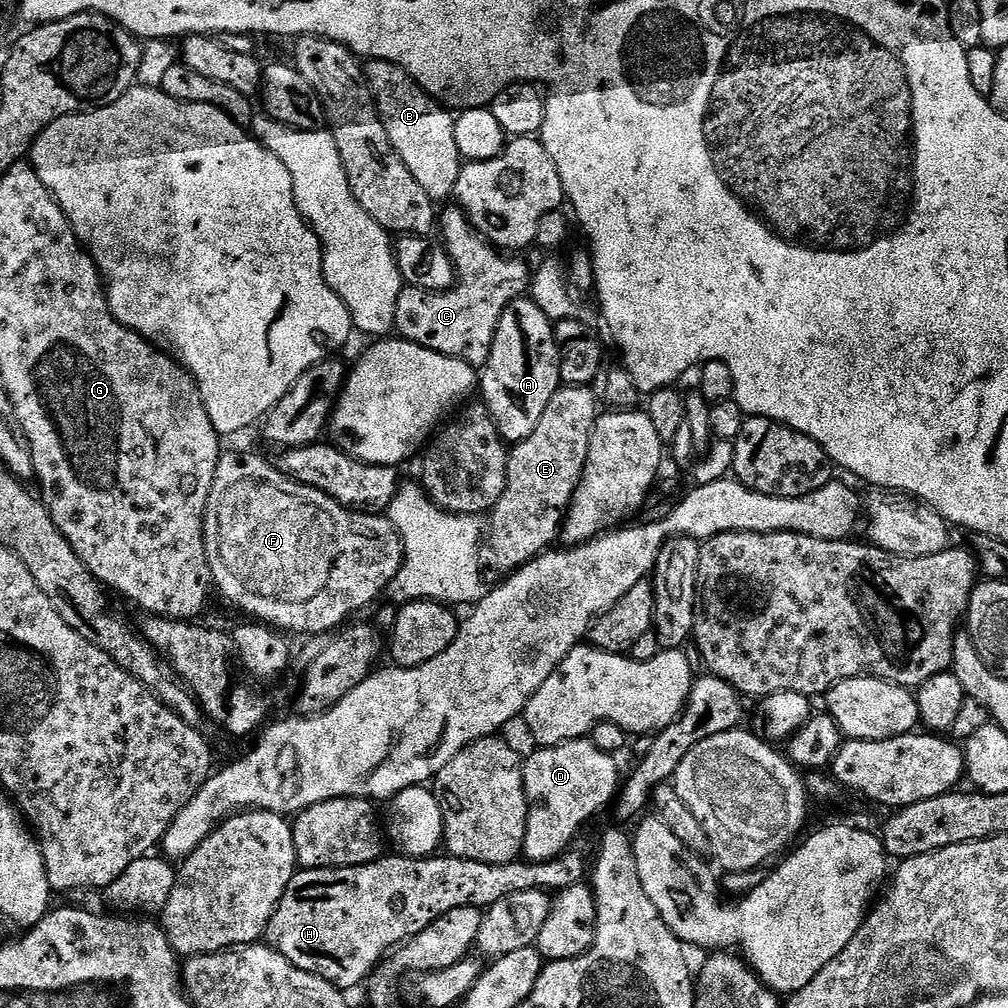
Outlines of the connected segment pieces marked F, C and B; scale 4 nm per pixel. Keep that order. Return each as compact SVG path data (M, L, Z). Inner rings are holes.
M225 451L221 455L208 495L207 515L211 523L216 523L216 548L214 544L208 558L211 583L220 587L230 603L249 612L249 617L285 633L331 633L339 629L351 612L387 593L389 582L404 562L396 527L387 515L352 512L322 490L302 486L282 475L252 452Z
M448 206L448 207L452 207L452 208L448 208L448 209L446 209L446 210L445 210L445 212L444 212L444 209L443 209L443 212L442 212L442 215L441 215L441 216L440 216L440 217L439 217L439 220L438 220L438 228L439 228L439 231L441 231L441 230L442 230L442 231L444 231L444 240L443 240L443 239L442 239L442 244L443 244L443 247L444 247L444 248L445 248L445 249L446 249L446 251L447 251L447 253L448 253L448 255L449 255L449 256L451 256L451 257L453 257L453 258L454 258L454 260L455 260L455 263L456 263L456 264L457 264L457 265L459 265L459 268L458 268L458 279L457 279L457 281L456 281L456 283L455 283L455 285L454 285L454 286L453 286L453 287L451 287L451 288L449 288L449 289L448 289L448 291L447 291L447 292L419 292L419 291L418 291L418 290L417 290L417 289L416 289L416 288L409 288L409 287L405 287L405 288L404 288L404 289L403 289L403 291L401 291L401 294L400 294L400 297L399 297L399 298L398 298L398 306L397 306L397 307L396 307L396 327L395 327L395 331L396 331L396 332L397 332L397 333L399 333L399 335L400 335L400 336L401 336L401 337L403 337L403 339L406 339L406 340L408 340L408 341L410 341L410 343L412 343L412 344L417 344L417 345L418 345L418 346L422 346L422 347L423 347L423 348L429 348L429 349L430 349L430 350L434 350L434 351L435 351L435 352L437 352L437 353L438 353L438 354L442 354L442 355L443 355L443 356L449 356L449 357L450 357L450 358L458 358L458 359L459 359L459 360L461 360L461 361L462 361L462 362L466 362L466 363L467 363L467 364L470 364L470 365L472 365L472 367L473 367L473 368L475 368L475 369L477 369L477 370L480 370L480 369L483 369L483 367L484 367L484 365L485 365L485 364L487 364L487 362L488 362L488 359L489 359L489 358L490 358L490 350L491 350L491 349L492 349L492 343L493 343L493 342L494 342L494 334L495 334L495 333L496 333L496 327L497 327L497 326L498 326L498 322L499 322L499 321L500 321L500 319L501 319L501 318L502 318L502 314L503 314L503 313L504 313L504 311L505 311L505 310L506 310L506 306L510 306L510 302L514 302L514 301L515 301L515 300L516 300L516 299L518 299L518 298L520 298L520 297L523 297L523 296L524 296L524 295L525 295L525 292L526 292L526 276L525 276L525 278L524 278L524 276L523 276L523 274L522 274L522 273L520 273L520 272L516 272L516 273L512 273L512 264L511 264L511 262L510 262L510 261L508 261L508 260L511 260L511 259L508 259L508 258L501 258L501 257L500 257L500 256L499 256L499 255L496 255L496 256L497 256L497 257L496 257L496 256L492 256L492 257L490 257L490 258L489 258L489 260L488 260L488 256L487 256L487 252L490 252L490 245L489 245L489 243L488 243L488 241L487 241L487 240L485 240L485 239L484 239L484 237L483 237L483 236L481 236L481 235L480 235L480 233L479 233L479 232L477 232L477 231L475 231L475 230L474 230L474 229L473 229L473 226L472 226L472 223L470 223L470 222L469 222L469 220L468 220L468 216L467 216L467 214L465 214L465 212L464 212L464 210L463 210L463 208L461 208L461 207L459 207L459 206ZM472 256L476 256L476 260L477 260L477 262L478 262L478 263L480 263L480 264L484 264L484 263L486 263L486 262L487 262L487 260L488 260L488 268L489 268L489 270L490 270L490 271L492 271L492 273L488 273L488 272L472 272L472 268L471 268L471 266L470 266L470 265L468 265L468 263L470 263L470 262L471 262L471 260L472 260Z
M368 60L363 70L368 89L376 99L382 126L386 126L390 146L394 146L398 158L406 162L406 170L414 174L414 182L426 190L432 201L451 201L462 167L458 142L454 139L456 116L440 101L433 100L410 73L394 62Z

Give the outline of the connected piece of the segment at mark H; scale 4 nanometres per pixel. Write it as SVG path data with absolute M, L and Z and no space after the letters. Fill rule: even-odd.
M567 850L547 863L533 863L529 862L527 859L520 858L511 864L487 864L486 862L463 860L451 854L443 854L444 856L440 856L441 854L433 854L423 859L416 859L413 856L407 856L405 854L395 854L396 856L385 854L372 864L363 864L362 866L354 866L353 868L306 868L297 871L290 882L290 886L286 886L286 890L282 894L282 898L278 902L278 906L274 910L274 914L268 923L266 940L271 947L275 948L277 952L282 953L298 970L306 970L310 974L314 974L318 978L330 982L335 988L341 990L356 988L359 984L361 987L361 985L367 981L368 977L376 971L376 965L385 959L386 953L389 950L403 945L409 938L416 936L422 930L426 930L426 926L433 924L439 916L450 914L450 910L466 907L487 910L490 906L494 906L494 902L502 902L502 898L510 898L510 894L518 894L522 890L534 890L538 888L555 894L575 884L585 883L586 877L590 872L589 857L586 858L582 853L574 851L575 850Z

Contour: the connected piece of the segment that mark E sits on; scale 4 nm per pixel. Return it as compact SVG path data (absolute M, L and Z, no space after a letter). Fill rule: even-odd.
M561 386L554 398L550 398L550 406L546 406L538 426L534 426L534 434L530 434L530 438L515 445L508 453L508 481L505 484L505 492L490 511L488 524L486 520L486 548L487 551L488 548L492 551L493 562L504 574L528 564L540 553L549 551L555 545L552 543L561 535L565 515L572 505L580 479L584 477L586 454L590 450L592 431L596 428L598 396L592 391L591 387Z

